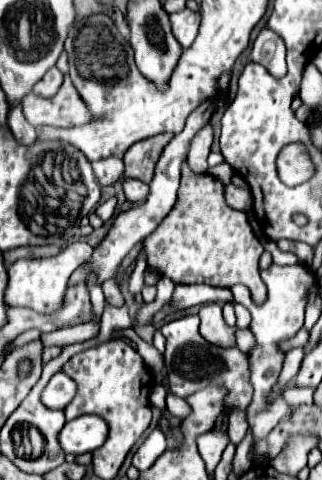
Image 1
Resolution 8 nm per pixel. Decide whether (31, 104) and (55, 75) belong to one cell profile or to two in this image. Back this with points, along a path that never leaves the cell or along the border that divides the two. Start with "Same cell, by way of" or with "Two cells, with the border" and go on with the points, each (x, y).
Two cells, with the border (33, 91), (45, 97), (52, 97), (53, 95), (56, 95), (58, 93), (60, 86), (63, 84), (63, 76)

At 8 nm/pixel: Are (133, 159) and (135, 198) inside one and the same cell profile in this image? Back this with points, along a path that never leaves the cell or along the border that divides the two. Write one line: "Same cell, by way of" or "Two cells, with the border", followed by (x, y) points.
Two cells, with the border (123, 181), (128, 178), (133, 178), (136, 180), (141, 180), (142, 182), (145, 182), (149, 185)

